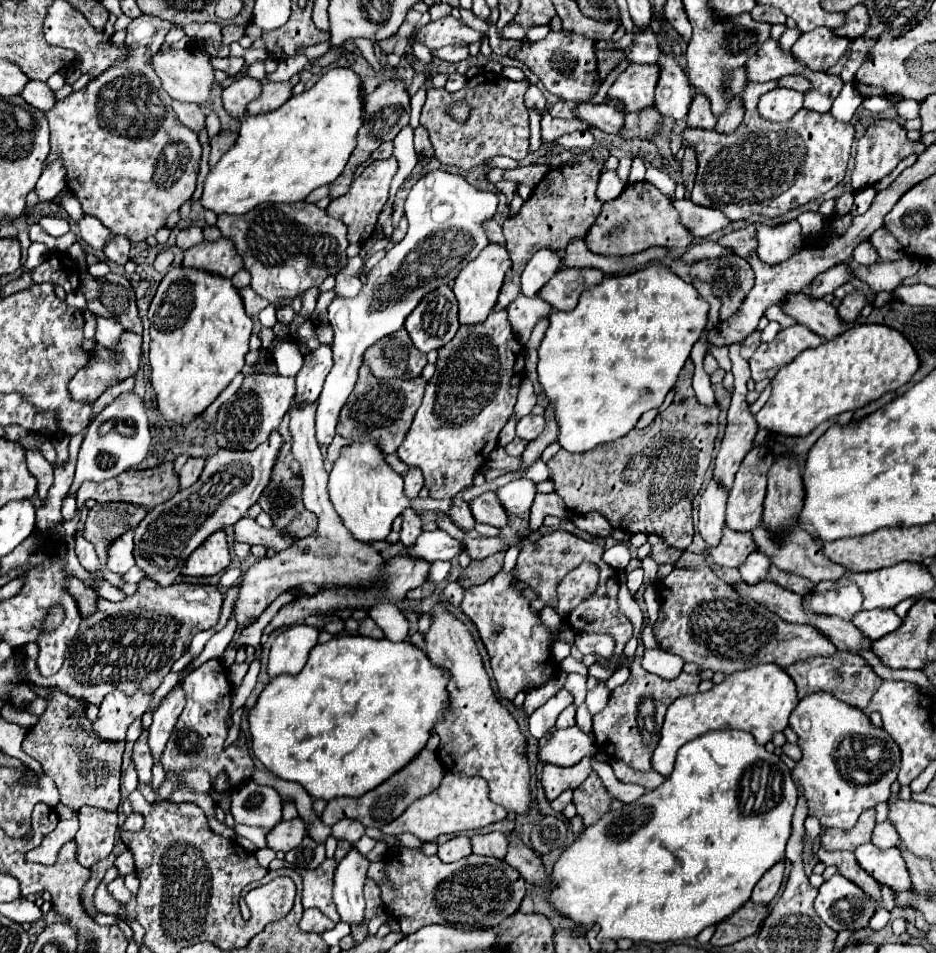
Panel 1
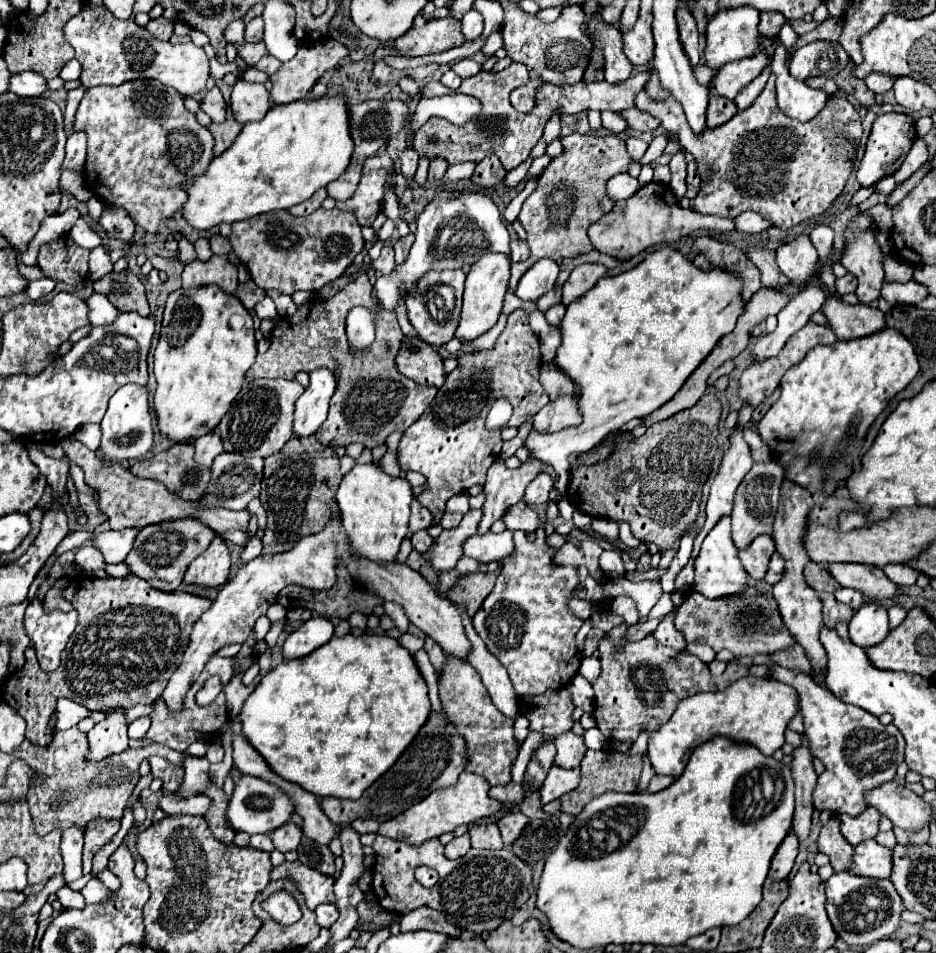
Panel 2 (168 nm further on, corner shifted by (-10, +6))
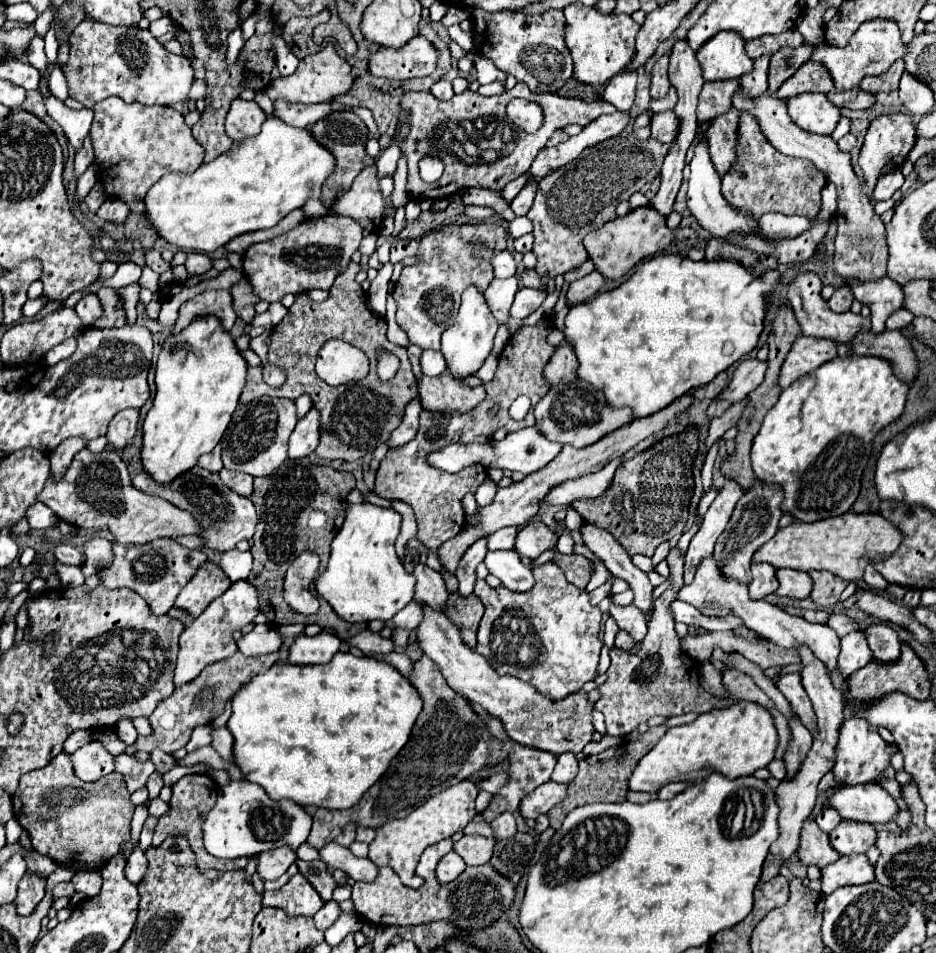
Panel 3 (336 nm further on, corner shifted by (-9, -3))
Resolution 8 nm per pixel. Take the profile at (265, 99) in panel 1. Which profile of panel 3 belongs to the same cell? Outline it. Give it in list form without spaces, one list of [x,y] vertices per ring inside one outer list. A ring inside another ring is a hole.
[[[327,44],[317,54],[309,54],[303,58],[297,66],[297,70],[291,76],[281,76],[273,80],[267,86],[267,94],[271,100],[287,100],[287,102],[301,102],[301,104],[317,104],[317,102],[329,102],[339,94],[345,94],[353,84],[351,66],[345,58],[341,58],[333,44]]]

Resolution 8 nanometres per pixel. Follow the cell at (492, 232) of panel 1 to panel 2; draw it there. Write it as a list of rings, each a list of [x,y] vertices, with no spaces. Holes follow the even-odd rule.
[[[512,239],[512,261],[526,261],[530,257],[530,249],[526,243],[522,243],[520,239]]]

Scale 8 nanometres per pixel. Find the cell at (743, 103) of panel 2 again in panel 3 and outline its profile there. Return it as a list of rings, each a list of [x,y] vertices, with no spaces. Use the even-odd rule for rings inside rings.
[[[769,56],[755,60],[755,70],[751,74],[741,76],[741,90],[747,96],[757,96],[767,92],[767,68],[769,68]]]

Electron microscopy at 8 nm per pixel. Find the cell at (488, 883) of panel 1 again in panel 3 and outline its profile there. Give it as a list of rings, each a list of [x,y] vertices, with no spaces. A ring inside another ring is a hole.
[[[447,838],[429,846],[423,852],[421,858],[421,876],[425,878],[423,888],[417,890],[407,888],[405,884],[401,884],[395,870],[387,866],[377,866],[379,872],[375,882],[355,882],[351,900],[359,916],[363,916],[367,922],[373,924],[395,924],[395,926],[413,926],[445,920],[451,922],[451,926],[455,926],[457,930],[463,930],[465,934],[473,934],[475,930],[483,930],[483,926],[491,926],[491,922],[505,918],[515,900],[515,886],[511,884],[509,878],[499,874],[489,864],[469,866],[455,882],[439,886],[439,880],[435,878],[435,866],[439,858],[443,858],[452,847],[451,838]]]

